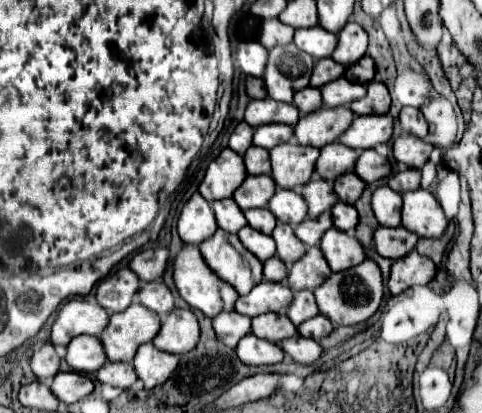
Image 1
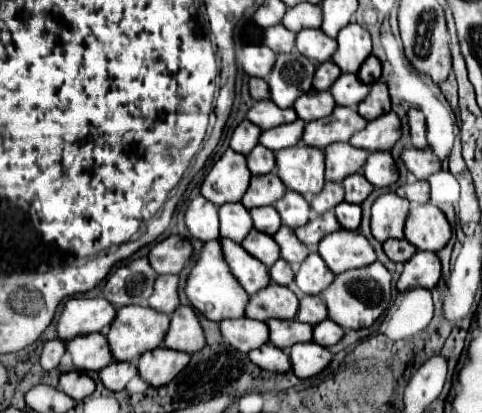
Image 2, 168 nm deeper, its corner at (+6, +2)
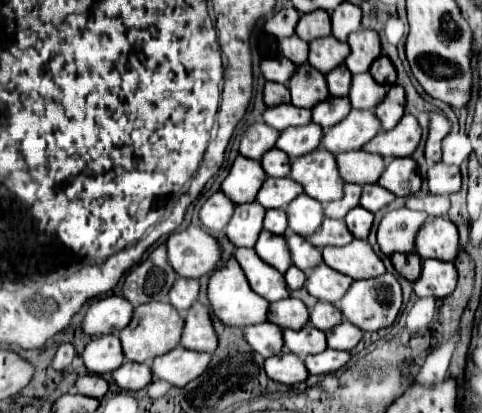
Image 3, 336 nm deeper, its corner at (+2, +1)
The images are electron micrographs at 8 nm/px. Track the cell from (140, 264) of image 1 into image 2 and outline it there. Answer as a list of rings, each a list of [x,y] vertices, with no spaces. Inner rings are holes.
[[[169,236],[157,242],[147,254],[151,268],[157,274],[179,274],[187,264],[189,256],[191,256],[191,244],[181,236]]]

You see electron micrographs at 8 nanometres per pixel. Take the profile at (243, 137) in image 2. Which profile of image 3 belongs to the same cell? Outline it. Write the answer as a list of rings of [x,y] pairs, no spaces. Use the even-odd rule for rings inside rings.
[[[263,121],[253,123],[253,125],[245,131],[245,135],[243,135],[243,139],[241,139],[241,149],[239,149],[239,151],[241,151],[243,157],[249,157],[249,159],[257,159],[257,161],[259,161],[269,149],[275,147],[279,135],[281,135],[281,131],[277,131],[277,129],[269,127],[269,125],[265,125]]]

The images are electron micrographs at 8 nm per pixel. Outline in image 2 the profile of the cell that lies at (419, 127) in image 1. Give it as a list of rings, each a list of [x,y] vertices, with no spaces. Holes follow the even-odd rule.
[[[411,108],[407,112],[409,118],[409,132],[411,132],[411,144],[417,148],[425,148],[427,146],[427,138],[425,138],[425,116],[421,110]]]

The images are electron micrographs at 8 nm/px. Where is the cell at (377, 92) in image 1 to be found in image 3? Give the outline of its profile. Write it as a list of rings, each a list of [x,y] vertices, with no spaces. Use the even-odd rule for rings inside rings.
[[[393,85],[387,97],[377,105],[375,115],[379,117],[385,131],[393,129],[405,113],[405,91],[401,85]]]

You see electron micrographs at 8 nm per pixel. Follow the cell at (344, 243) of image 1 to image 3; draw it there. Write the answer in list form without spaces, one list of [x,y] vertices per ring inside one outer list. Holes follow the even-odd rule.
[[[353,239],[343,247],[323,247],[325,263],[351,279],[369,279],[385,273],[383,261],[363,239]]]

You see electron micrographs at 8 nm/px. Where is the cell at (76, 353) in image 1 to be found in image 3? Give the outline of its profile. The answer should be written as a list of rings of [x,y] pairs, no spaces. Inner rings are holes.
[[[99,335],[97,339],[91,339],[89,345],[83,351],[85,367],[91,373],[111,373],[123,363],[123,351],[117,335]]]

